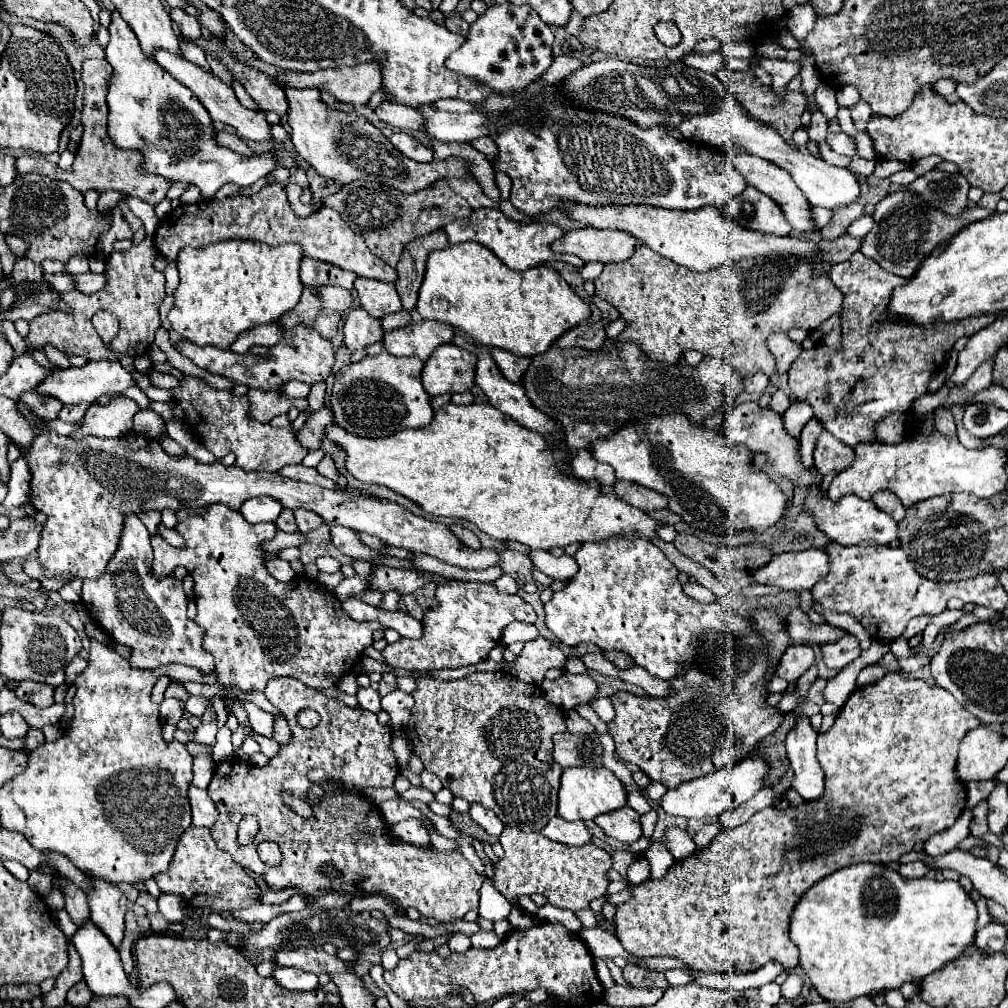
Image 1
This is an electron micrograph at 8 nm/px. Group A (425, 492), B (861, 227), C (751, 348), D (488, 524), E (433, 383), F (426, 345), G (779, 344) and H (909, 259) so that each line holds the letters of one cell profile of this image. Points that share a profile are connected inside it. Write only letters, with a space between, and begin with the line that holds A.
A D
B
C
E
F
G
H

